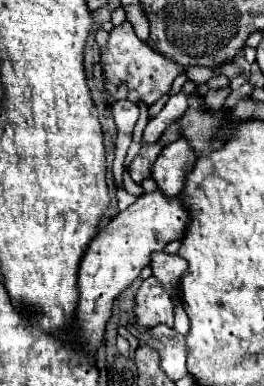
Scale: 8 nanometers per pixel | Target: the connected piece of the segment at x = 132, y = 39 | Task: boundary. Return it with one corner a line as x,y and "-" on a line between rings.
124,22
118,28
112,28
108,44
102,48
100,64
102,64
104,76
110,84
114,84
114,86
124,84
128,88
128,100
134,104
146,104
146,106
152,106
156,100
160,100
164,94
168,94
174,78
182,70
178,64
172,64
172,60
160,56
150,46
146,46
146,42
142,42
134,34
130,22

